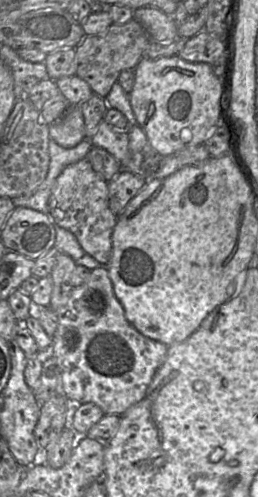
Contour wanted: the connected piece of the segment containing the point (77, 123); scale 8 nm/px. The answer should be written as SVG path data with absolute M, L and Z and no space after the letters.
M70 105L57 121L48 127L49 137L64 148L72 148L85 139L85 124L80 105Z

